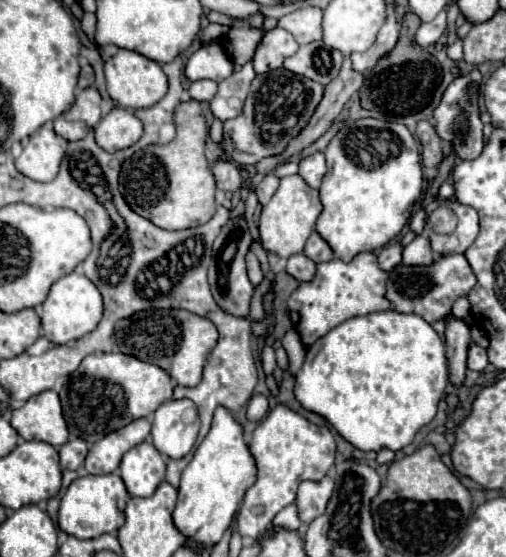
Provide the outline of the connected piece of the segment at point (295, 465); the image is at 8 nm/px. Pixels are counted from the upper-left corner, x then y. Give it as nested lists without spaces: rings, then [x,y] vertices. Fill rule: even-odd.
[[[276,404],[252,432],[250,450],[258,462],[258,478],[242,500],[236,524],[242,536],[258,538],[272,526],[274,516],[294,502],[302,480],[318,480],[328,474],[334,466],[336,442],[328,426],[312,424],[288,406]]]

